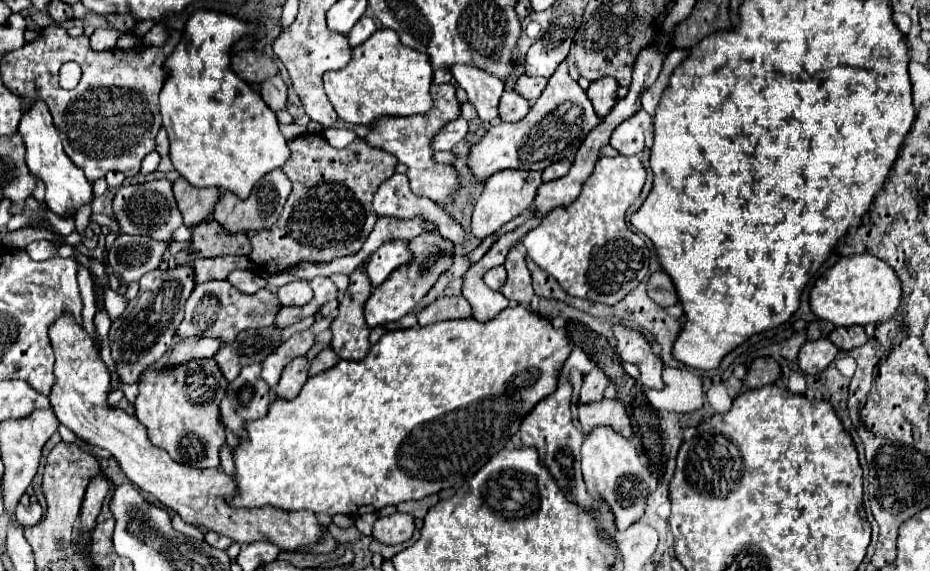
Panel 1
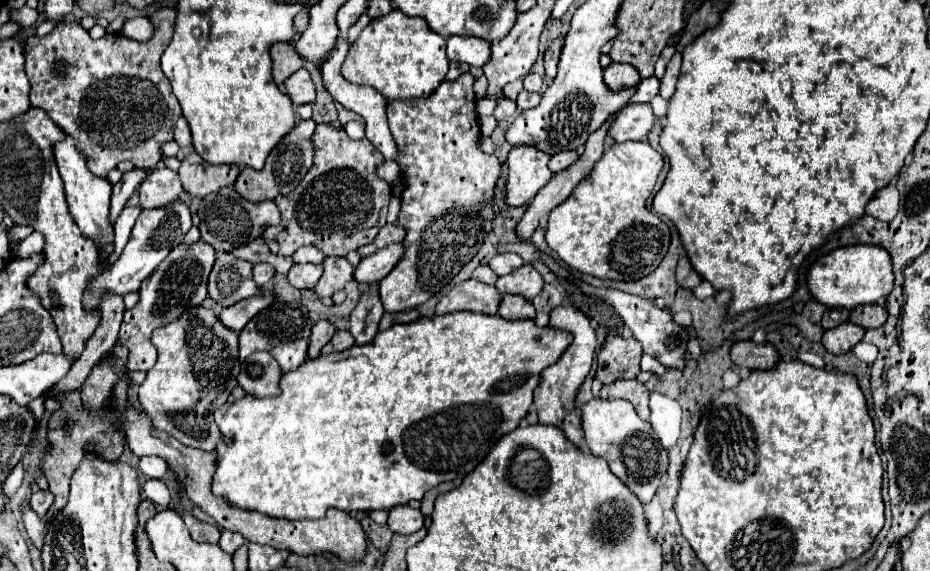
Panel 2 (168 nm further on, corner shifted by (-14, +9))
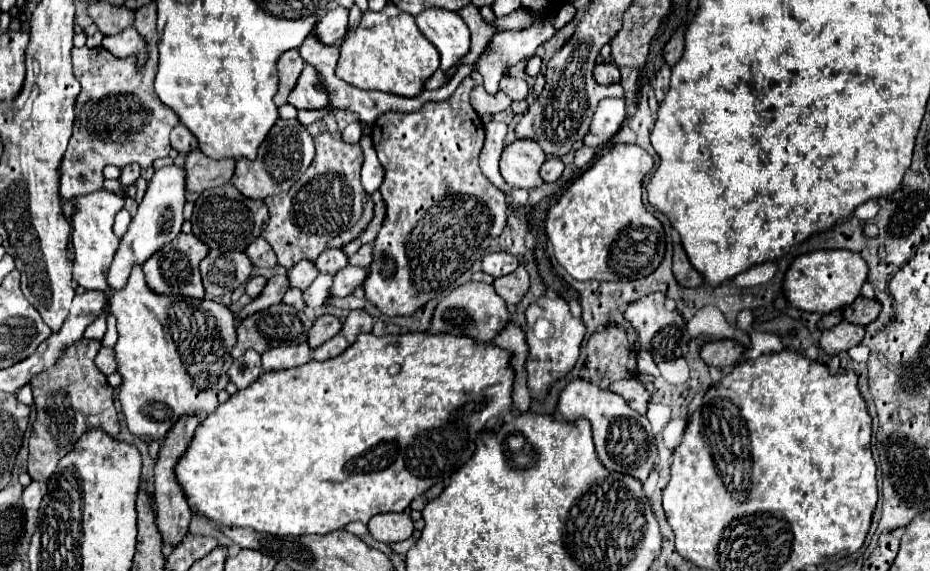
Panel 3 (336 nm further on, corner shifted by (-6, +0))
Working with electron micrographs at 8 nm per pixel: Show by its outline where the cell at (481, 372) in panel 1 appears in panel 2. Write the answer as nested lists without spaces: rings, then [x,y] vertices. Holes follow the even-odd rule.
[[[452,312],[444,316],[418,318],[410,324],[394,324],[392,328],[378,332],[374,342],[364,346],[352,346],[344,352],[334,352],[330,356],[318,356],[314,362],[306,360],[298,370],[282,374],[280,394],[274,398],[250,398],[244,396],[232,404],[224,404],[220,412],[214,412],[214,420],[224,432],[232,436],[232,446],[218,444],[218,470],[214,474],[212,492],[226,498],[230,504],[244,510],[258,510],[266,516],[302,520],[302,518],[322,518],[328,508],[340,508],[344,512],[362,510],[382,510],[406,504],[410,500],[420,500],[424,492],[436,488],[442,482],[450,482],[456,476],[468,476],[494,448],[496,440],[518,428],[520,420],[528,414],[532,406],[532,394],[538,388],[542,370],[552,366],[562,352],[572,344],[572,334],[566,330],[556,330],[550,326],[536,326],[534,320],[504,320],[500,316],[486,316],[478,312]]]

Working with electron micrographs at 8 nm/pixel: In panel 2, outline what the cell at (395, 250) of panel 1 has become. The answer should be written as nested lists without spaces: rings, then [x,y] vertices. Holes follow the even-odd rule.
[[[388,244],[382,250],[376,250],[374,254],[362,258],[362,262],[358,264],[358,268],[354,272],[354,278],[360,284],[380,282],[386,274],[392,272],[392,268],[398,264],[398,260],[402,260],[402,252],[404,252],[402,244]]]

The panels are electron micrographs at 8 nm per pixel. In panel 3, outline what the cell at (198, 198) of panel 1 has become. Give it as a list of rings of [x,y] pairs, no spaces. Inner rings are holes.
[[[194,149],[186,157],[186,189],[190,193],[202,193],[216,185],[224,185],[234,175],[236,161],[232,157],[226,159],[210,159],[200,149]]]

